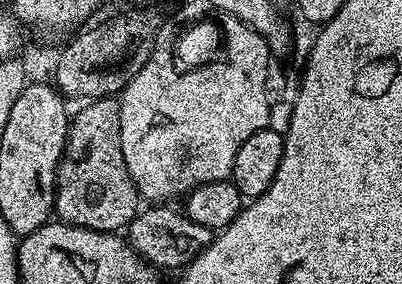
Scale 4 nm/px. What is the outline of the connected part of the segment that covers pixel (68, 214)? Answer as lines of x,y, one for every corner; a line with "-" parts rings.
114,96
92,100
79,114
72,116
67,130
67,148
59,163
59,176
55,183
55,208
58,220
69,225
85,227
102,233
126,230
141,209
139,189
129,175
125,155
121,147
121,111

